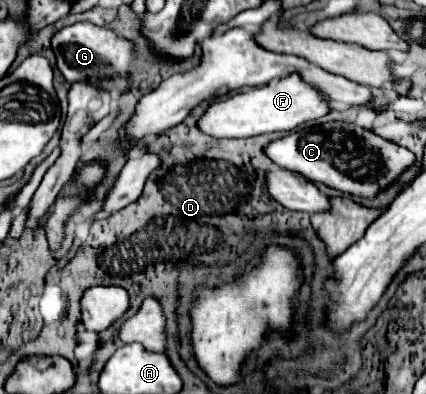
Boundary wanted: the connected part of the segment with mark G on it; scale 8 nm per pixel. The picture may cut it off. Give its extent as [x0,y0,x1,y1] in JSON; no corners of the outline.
[52,22,132,90]

